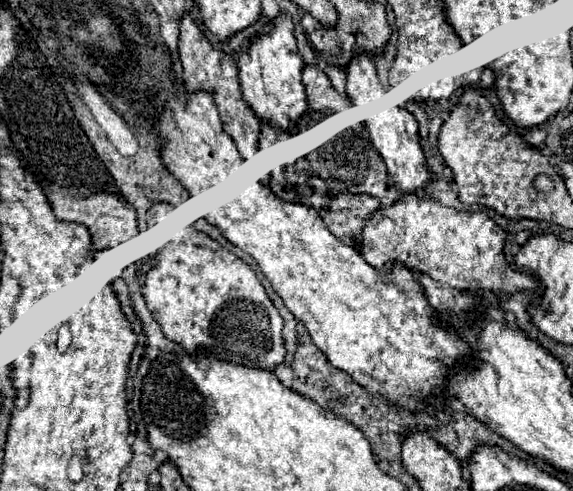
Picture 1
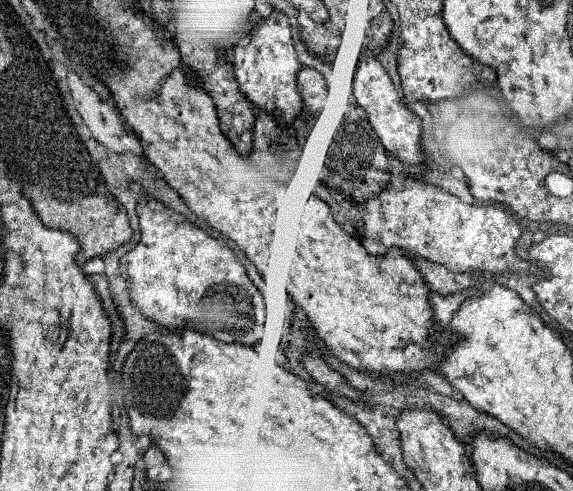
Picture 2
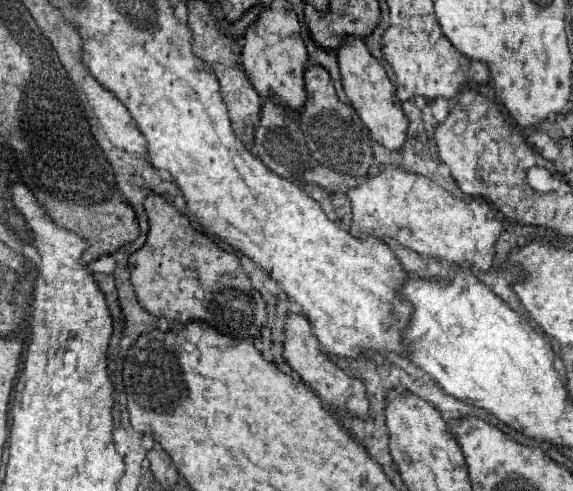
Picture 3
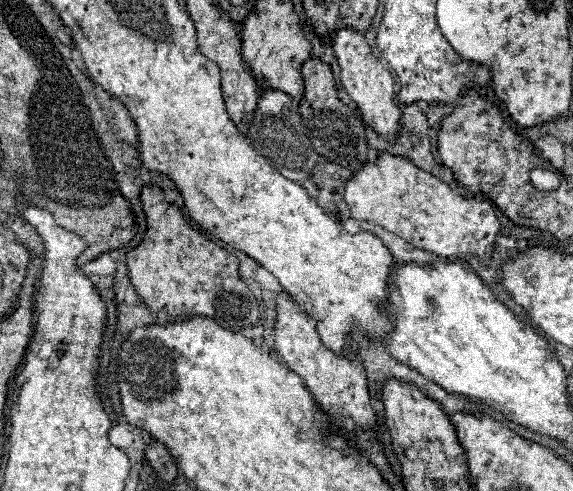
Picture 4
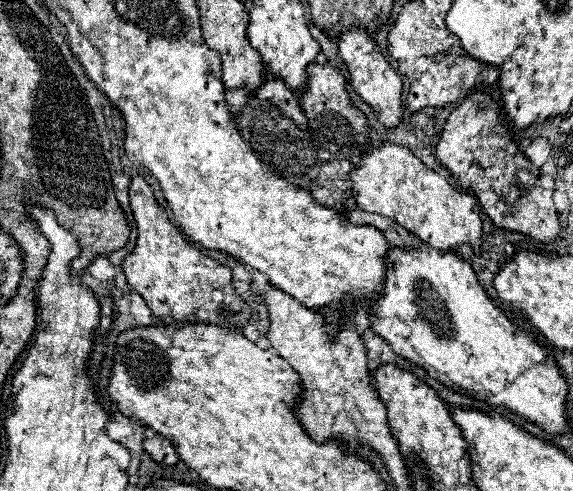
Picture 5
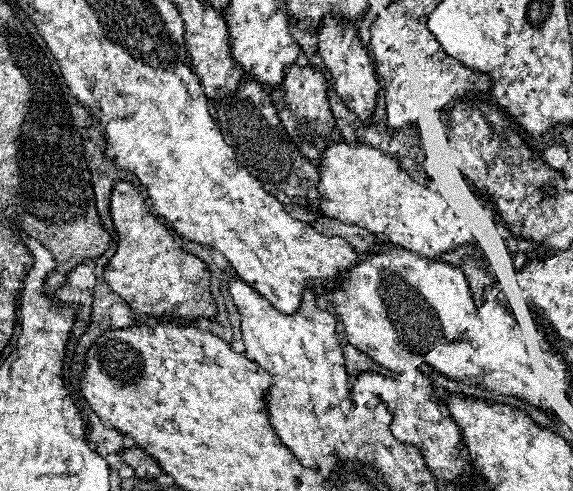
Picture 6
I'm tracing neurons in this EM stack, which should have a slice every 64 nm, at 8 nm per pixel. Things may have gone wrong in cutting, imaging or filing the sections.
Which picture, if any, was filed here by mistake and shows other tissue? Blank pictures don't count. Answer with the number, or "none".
none

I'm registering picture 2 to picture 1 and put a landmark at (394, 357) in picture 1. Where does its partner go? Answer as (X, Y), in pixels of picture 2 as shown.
(401, 355)

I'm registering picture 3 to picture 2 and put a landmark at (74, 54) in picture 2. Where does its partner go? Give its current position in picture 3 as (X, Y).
(88, 62)

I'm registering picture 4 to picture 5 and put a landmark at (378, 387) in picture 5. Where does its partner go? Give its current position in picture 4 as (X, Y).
(377, 393)

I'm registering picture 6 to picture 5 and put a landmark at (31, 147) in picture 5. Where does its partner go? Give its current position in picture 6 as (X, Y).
(12, 165)

